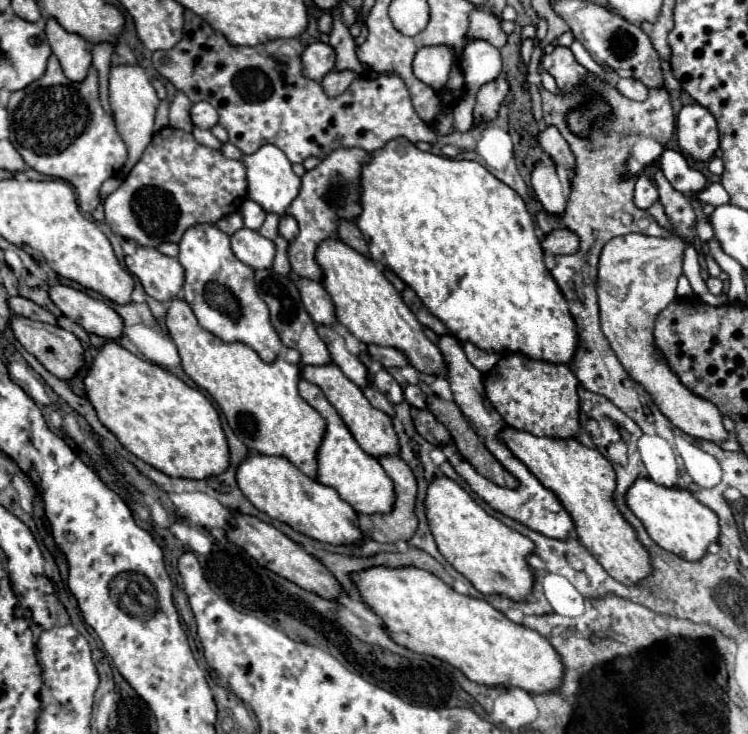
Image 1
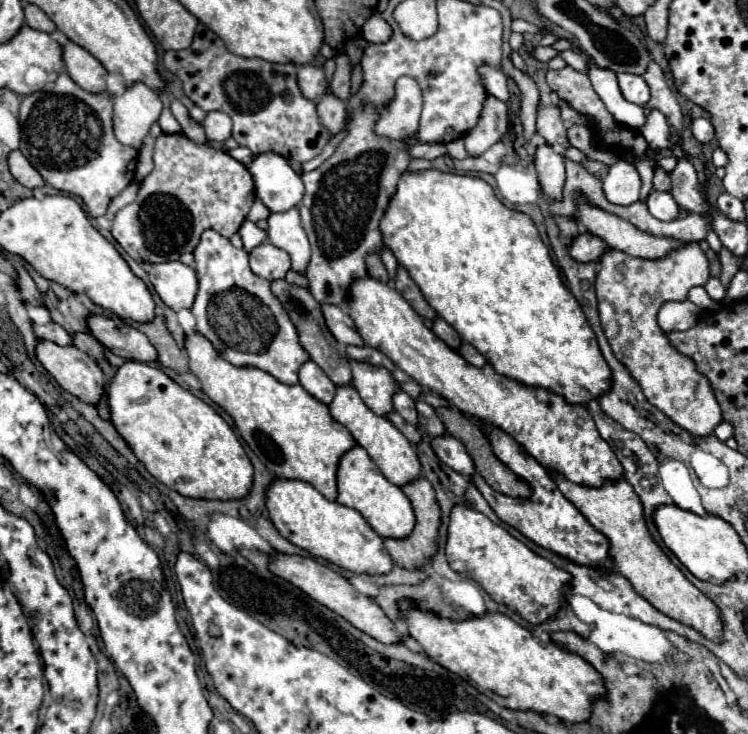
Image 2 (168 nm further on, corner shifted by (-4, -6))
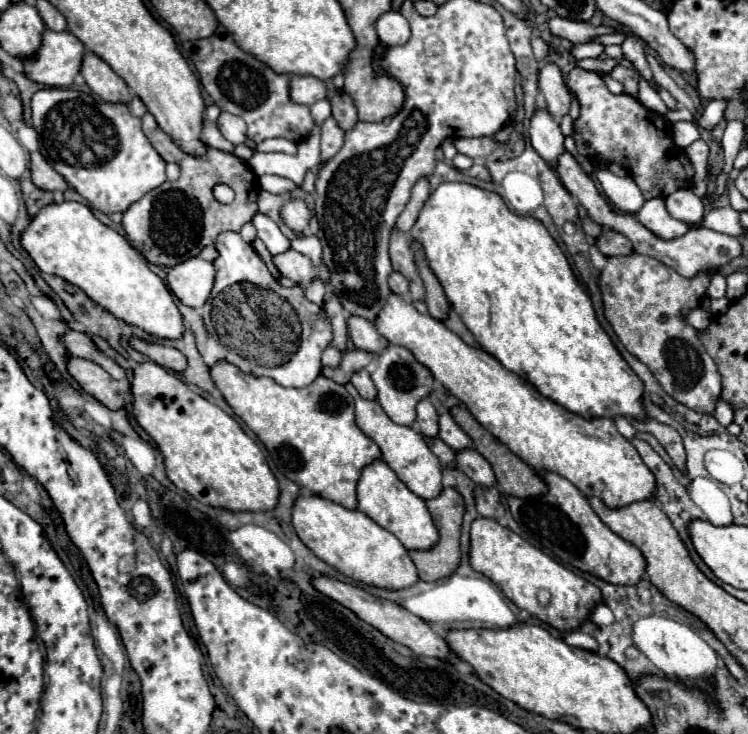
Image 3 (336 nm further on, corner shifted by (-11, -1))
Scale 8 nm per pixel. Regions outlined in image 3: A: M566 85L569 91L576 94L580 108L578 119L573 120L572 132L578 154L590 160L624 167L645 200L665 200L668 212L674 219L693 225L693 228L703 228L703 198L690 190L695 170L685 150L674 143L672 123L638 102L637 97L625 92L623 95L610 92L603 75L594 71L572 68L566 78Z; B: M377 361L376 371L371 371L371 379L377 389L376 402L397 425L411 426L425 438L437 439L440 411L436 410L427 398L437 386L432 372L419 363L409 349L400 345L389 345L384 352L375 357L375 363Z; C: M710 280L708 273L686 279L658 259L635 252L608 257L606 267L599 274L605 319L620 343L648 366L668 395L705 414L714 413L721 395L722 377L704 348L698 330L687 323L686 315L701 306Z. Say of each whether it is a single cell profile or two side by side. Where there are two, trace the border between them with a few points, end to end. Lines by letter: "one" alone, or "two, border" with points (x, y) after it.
A: two, border (689, 188), (675, 190), (665, 200)
B: two, border (427, 398), (423, 398), (416, 405), (416, 417), (411, 426)
C: one

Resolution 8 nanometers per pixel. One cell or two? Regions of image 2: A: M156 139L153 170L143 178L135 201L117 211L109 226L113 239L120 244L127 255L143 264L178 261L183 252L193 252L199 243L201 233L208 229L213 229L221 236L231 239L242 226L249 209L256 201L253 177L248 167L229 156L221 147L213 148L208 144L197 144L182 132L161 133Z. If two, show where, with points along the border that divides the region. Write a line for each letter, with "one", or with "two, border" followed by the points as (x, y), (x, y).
A: one

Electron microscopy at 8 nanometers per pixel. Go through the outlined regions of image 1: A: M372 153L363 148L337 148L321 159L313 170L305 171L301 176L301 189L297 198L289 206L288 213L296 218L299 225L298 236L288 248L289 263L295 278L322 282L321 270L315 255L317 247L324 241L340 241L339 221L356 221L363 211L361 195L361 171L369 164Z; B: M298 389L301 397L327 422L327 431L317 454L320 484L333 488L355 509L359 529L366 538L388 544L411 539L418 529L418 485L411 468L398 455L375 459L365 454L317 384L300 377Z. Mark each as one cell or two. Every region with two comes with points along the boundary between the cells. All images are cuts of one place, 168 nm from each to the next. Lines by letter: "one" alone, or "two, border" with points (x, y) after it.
A: one
B: two, border (379, 459), (378, 463), (393, 484), (395, 500), (392, 510), (388, 513), (358, 515)

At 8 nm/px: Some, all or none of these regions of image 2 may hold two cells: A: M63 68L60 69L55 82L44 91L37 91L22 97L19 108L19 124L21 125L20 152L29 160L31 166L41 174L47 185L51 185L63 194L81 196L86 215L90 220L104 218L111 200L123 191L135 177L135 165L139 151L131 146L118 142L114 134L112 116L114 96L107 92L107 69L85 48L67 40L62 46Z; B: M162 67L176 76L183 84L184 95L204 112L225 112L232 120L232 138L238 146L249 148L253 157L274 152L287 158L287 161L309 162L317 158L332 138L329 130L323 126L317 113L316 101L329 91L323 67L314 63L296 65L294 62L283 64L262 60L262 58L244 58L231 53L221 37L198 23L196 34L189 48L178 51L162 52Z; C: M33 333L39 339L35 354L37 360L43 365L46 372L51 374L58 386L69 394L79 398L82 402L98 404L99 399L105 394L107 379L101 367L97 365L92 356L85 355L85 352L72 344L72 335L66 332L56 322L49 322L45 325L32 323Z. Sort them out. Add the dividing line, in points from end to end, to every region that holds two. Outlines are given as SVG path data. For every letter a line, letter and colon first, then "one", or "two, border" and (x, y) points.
A: two, border (64, 68), (66, 73), (86, 91), (93, 93), (105, 91)
B: two, border (297, 65), (296, 81), (298, 88), (306, 97), (315, 101)
C: two, border (39, 340), (50, 339), (60, 345), (71, 343)

